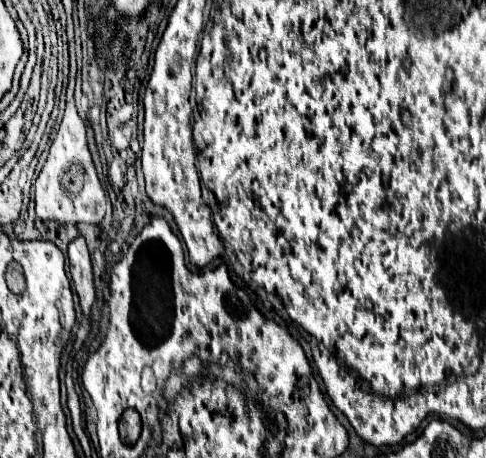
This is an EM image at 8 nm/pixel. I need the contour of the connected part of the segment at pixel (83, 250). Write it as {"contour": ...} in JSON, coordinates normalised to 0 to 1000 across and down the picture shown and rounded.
{"contour":[[[167,513],[138,531],[138,566],[142,566],[142,596],[154,627],[154,644],[163,648],[163,670],[167,679],[187,679],[187,666],[195,657],[191,587],[175,522]]]}

